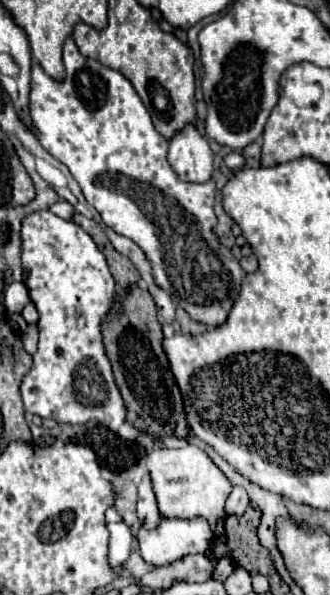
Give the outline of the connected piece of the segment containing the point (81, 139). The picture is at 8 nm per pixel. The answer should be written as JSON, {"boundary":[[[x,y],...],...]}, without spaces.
{"boundary":[[[68,36],[64,42],[64,70],[64,80],[54,80],[40,68],[36,60],[32,60],[30,120],[38,142],[44,150],[68,166],[80,184],[86,202],[100,212],[104,224],[116,234],[130,238],[144,252],[146,260],[152,264],[152,274],[158,288],[166,290],[168,294],[186,294],[180,298],[178,306],[184,308],[192,320],[208,326],[224,324],[234,300],[238,298],[240,282],[246,272],[214,234],[216,214],[212,206],[216,182],[182,182],[176,172],[172,172],[172,166],[166,162],[166,138],[156,132],[152,118],[134,86],[120,72],[100,64],[98,60],[82,56],[72,36]]]}

